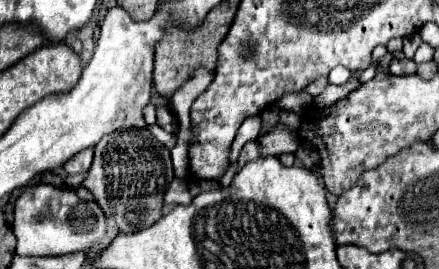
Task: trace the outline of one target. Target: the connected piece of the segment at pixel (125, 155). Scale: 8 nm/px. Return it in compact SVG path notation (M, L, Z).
M128 128L108 134L98 142L94 148L94 162L82 186L94 194L104 214L116 220L122 234L132 234L160 220L164 192L172 178L170 150L160 146L148 128Z

